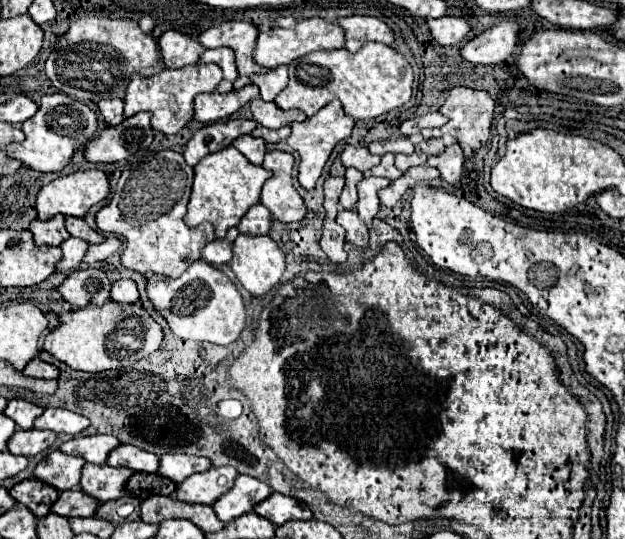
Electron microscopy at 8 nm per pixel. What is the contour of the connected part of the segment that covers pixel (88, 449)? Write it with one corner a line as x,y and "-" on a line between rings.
97,434
97,436
85,436
85,438
73,438
65,444
59,446
61,452
81,456
85,462
91,464
105,464
105,458
109,456
109,450
117,448
119,440
107,434

